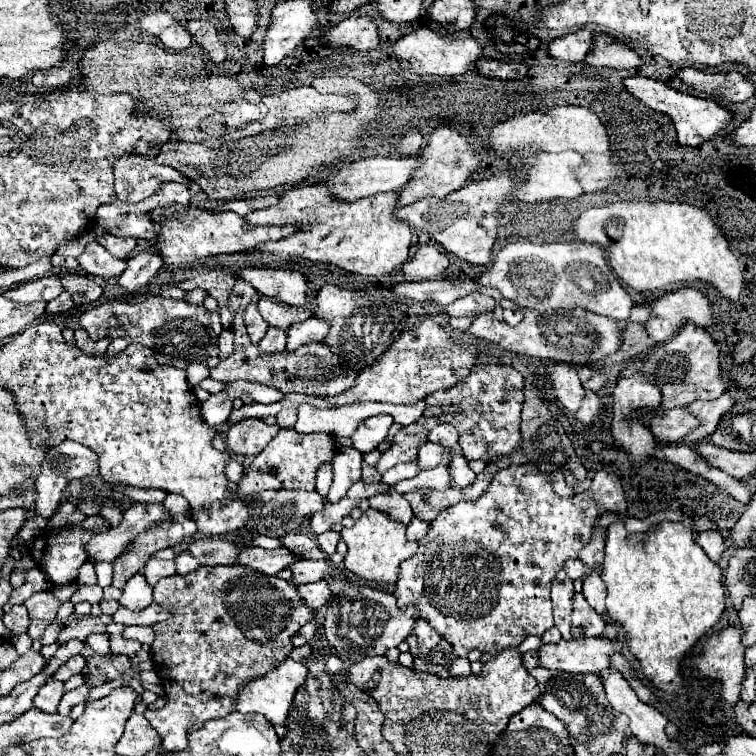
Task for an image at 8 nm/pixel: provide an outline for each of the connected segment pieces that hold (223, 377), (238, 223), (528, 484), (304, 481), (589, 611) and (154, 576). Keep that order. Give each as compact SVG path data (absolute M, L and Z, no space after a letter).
M237 278L231 296L229 296L229 308L233 312L233 334L235 334L235 350L233 354L219 362L217 368L211 370L211 378L219 380L219 382L231 382L231 380L249 380L249 382L259 382L265 384L269 388L277 388L283 394L287 392L299 392L299 394L307 394L307 396L337 396L341 392L345 392L347 388L351 388L355 384L357 372L347 370L339 364L337 356L333 352L329 352L329 348L323 348L323 344L307 344L301 346L297 352L283 352L283 354L275 354L275 356L265 356L259 352L259 348L255 344L251 344L245 324L243 324L243 306L245 298L253 298L255 290L241 278Z
M171 206L171 208L157 208L149 214L153 222L161 224L161 230L153 242L157 252L161 254L165 264L173 266L189 266L195 260L215 256L215 254L235 254L235 252L247 252L255 248L257 244L263 244L267 240L281 240L289 234L293 234L295 226L265 226L265 228L243 228L243 218L239 218L235 212L207 212L193 206Z
M521 464L521 466L509 466L501 472L495 474L493 482L489 484L487 492L473 500L473 502L459 502L447 510L443 510L433 522L431 522L431 528L427 532L427 536L423 536L419 540L419 548L417 548L417 554L409 560L405 560L401 564L401 576L395 584L395 598L397 598L397 604L399 604L399 610L407 608L407 606L415 606L417 612L415 612L415 618L417 620L425 620L431 624L431 628L435 628L439 632L439 636L443 636L455 650L457 656L461 658L467 658L469 650L477 648L481 652L501 652L503 648L509 648L509 646L519 646L527 636L535 634L535 636L543 636L545 630L549 630L553 626L553 616L551 616L551 598L549 598L549 588L551 588L551 580L555 578L555 574L563 568L565 560L567 558L577 558L579 556L579 550L587 546L587 542L591 540L591 530L593 530L593 524L595 524L595 518L599 514L605 514L605 512L625 512L627 510L627 502L625 502L625 494L623 494L623 486L621 486L621 480L617 474L613 472L597 472L595 478L591 480L591 488L583 494L575 494L575 496L559 496L553 492L551 488L551 482L549 482L549 476L545 472L541 472L537 466L533 464Z
M279 428L277 436L253 458L245 476L239 482L237 498L245 494L259 494L263 490L315 490L315 474L321 464L329 464L333 460L333 442L325 432L317 434L301 434L295 428Z
M581 592L573 594L573 638L601 636L605 630L605 620L599 616L585 600Z
M149 558L149 562L143 568L145 580L155 586L161 578L173 576L175 574L175 562L173 560L159 560L159 558Z

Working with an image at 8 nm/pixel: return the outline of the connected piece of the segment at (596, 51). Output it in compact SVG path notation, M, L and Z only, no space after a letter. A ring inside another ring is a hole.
M593 34L593 46L585 62L591 66L607 66L615 70L631 70L639 68L643 60L629 48L623 48L621 42L607 34Z

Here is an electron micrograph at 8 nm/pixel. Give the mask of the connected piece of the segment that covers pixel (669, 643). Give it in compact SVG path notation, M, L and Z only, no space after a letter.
M615 522L607 530L607 546L601 578L607 586L607 618L625 628L625 642L631 654L641 664L641 670L651 684L667 694L683 694L681 662L687 652L705 636L721 618L725 610L725 586L721 568L709 560L709 556L695 544L693 530L681 522L659 522L645 532L645 544L631 546L627 542L629 532L621 522Z

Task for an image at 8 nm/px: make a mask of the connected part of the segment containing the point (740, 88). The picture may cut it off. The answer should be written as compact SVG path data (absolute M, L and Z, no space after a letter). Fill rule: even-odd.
M681 68L677 78L699 92L707 92L729 102L745 102L755 94L755 84L745 80L737 70L703 72L697 68Z

